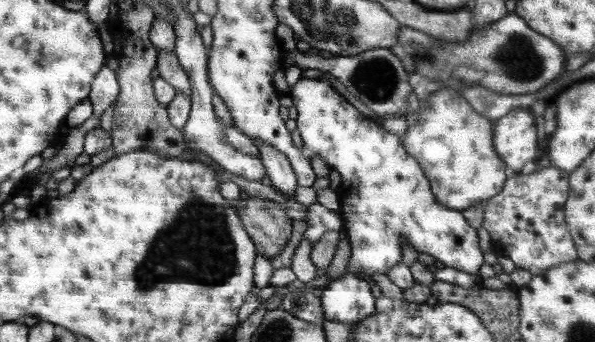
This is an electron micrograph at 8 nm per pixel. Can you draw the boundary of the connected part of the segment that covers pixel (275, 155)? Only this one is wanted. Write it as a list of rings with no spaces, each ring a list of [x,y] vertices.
[[[257,140],[254,144],[261,150],[261,163],[264,164],[273,186],[279,188],[280,194],[287,194],[288,198],[293,198],[295,188],[298,187],[298,180],[287,156],[273,146],[263,144],[261,140]]]

